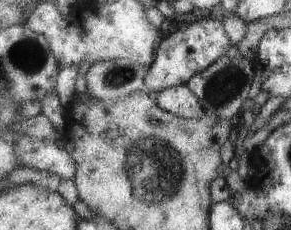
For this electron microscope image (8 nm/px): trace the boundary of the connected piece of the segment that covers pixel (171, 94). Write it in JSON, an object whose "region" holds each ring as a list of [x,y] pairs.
{"region":[[[188,84],[169,87],[169,90],[161,91],[156,96],[160,107],[174,115],[190,119],[206,115],[204,104]]]}

